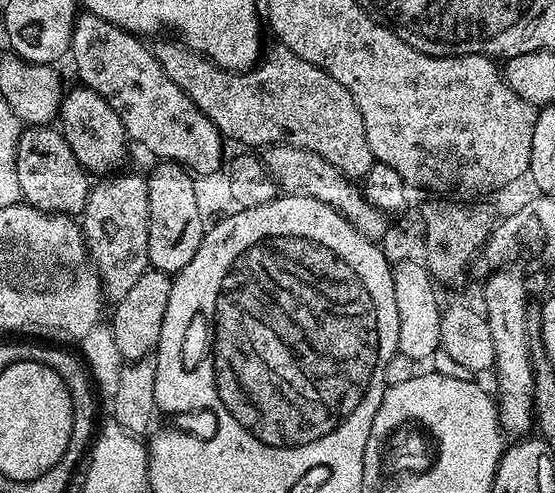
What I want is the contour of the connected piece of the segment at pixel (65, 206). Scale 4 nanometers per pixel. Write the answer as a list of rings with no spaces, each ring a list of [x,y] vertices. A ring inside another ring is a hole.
[[[50,125],[23,128],[16,151],[16,166],[22,201],[25,204],[45,213],[81,214],[90,194],[92,181],[76,155],[72,155],[72,147],[68,147],[57,128]]]

